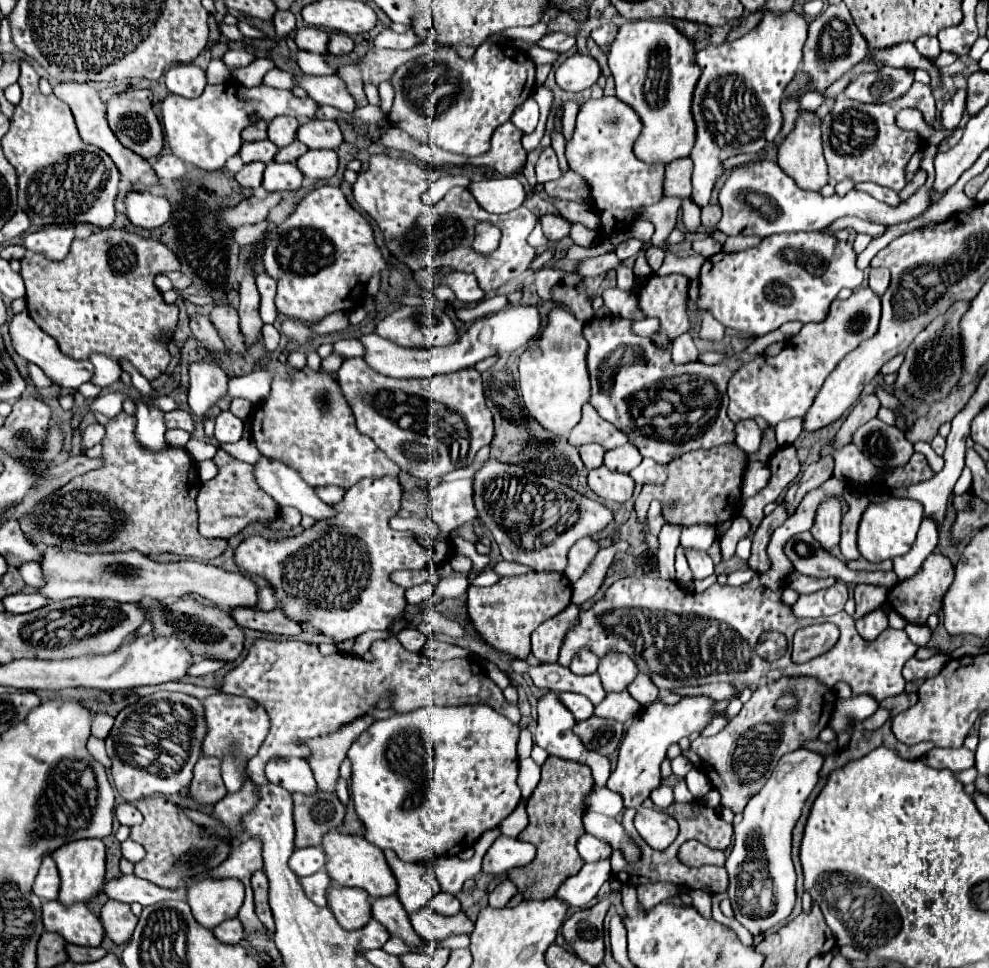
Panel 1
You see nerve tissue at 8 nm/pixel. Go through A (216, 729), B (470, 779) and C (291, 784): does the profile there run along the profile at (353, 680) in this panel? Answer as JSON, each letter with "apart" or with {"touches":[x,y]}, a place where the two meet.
{"A":{"touches":[264,710]},"B":{"touches":[460,705]},"C":{"touches":[279,757]}}

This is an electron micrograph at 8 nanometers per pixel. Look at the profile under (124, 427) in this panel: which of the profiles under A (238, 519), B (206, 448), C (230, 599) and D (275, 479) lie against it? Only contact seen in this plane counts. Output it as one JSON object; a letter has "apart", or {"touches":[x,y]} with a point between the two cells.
{"A":{"touches":[197,519]},"B":{"touches":[190,456]},"C":{"touches":[95,553]},"D":"apart"}

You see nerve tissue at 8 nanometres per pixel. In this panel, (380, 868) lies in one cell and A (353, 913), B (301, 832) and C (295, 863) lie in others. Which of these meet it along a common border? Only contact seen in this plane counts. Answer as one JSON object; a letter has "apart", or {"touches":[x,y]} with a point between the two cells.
{"A":{"touches":[355,887]},"B":{"touches":[326,833]},"C":{"touches":[324,856]}}

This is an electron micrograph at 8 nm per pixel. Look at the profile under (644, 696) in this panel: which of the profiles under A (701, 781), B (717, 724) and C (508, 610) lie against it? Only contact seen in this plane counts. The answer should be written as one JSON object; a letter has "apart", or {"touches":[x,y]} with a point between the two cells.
{"A":"apart","B":"apart","C":"apart"}

